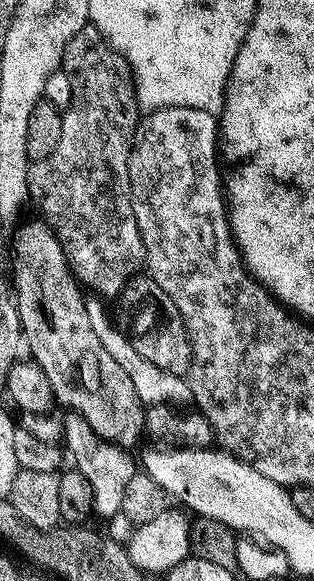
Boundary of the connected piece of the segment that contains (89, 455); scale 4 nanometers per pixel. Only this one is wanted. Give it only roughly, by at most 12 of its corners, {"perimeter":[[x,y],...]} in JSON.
{"perimeter":[[75,412],[63,445],[91,487],[92,512],[116,518],[134,454],[95,435]]}

